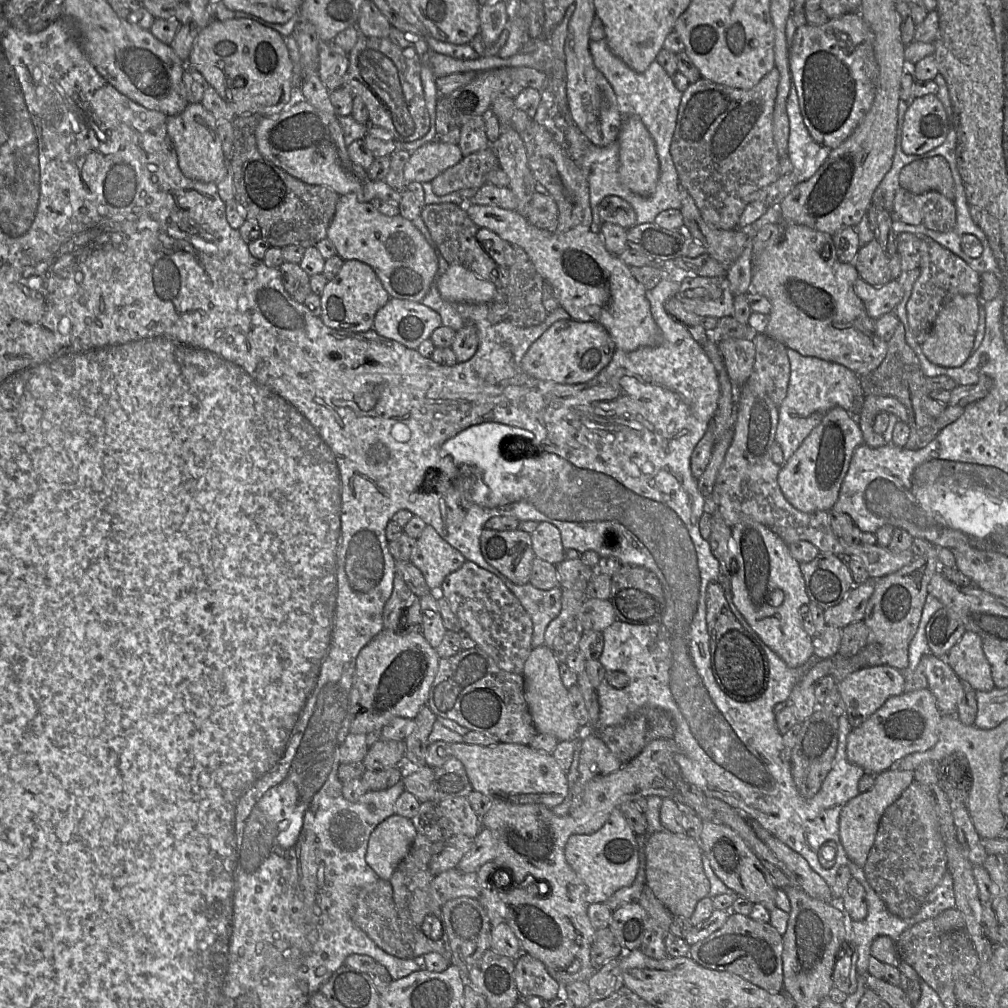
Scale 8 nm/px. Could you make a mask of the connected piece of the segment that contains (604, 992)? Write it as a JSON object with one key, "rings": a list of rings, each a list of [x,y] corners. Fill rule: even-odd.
{"rings":[[[613,958],[596,968],[587,980],[592,1001],[602,1000],[624,986],[620,958]]]}

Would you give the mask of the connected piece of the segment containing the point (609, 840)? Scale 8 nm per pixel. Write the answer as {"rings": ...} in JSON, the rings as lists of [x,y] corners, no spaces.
{"rings":[[[619,808],[592,834],[572,834],[565,846],[565,858],[586,887],[586,901],[605,903],[618,889],[634,883],[639,868],[636,834]]]}

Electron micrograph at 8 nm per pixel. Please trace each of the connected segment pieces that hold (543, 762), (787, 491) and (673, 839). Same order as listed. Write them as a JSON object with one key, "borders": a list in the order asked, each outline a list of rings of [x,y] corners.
{"borders":[[[[499,742],[491,746],[450,743],[451,756],[464,765],[473,790],[489,798],[499,798],[512,803],[538,803],[553,808],[563,803],[569,793],[567,772],[553,754],[538,751],[529,745]]],[[[834,407],[822,418],[803,440],[799,448],[784,462],[778,474],[778,484],[785,499],[797,510],[805,513],[830,511],[839,497],[843,480],[857,447],[863,444],[862,431],[856,416],[841,407]]],[[[668,830],[654,833],[645,848],[645,884],[667,907],[674,917],[690,918],[697,903],[709,896],[710,882],[702,864],[703,850],[699,840],[687,834],[676,834]]]]}

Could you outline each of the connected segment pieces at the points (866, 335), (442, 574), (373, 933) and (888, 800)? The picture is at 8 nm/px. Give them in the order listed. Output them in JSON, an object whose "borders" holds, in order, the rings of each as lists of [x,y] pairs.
{"borders":[[[[786,224],[779,240],[754,258],[752,266],[751,290],[767,298],[772,305],[764,334],[787,349],[840,364],[857,376],[875,370],[886,356],[887,343],[875,333],[874,320],[868,316],[863,302],[854,292],[856,279],[858,272],[854,263],[838,259],[832,235],[802,225]]],[[[426,525],[411,554],[410,562],[423,574],[430,593],[438,593],[444,579],[467,561],[463,554]]],[[[378,879],[357,890],[352,909],[353,923],[386,953],[400,959],[413,959],[410,946],[405,942],[400,931],[399,919],[393,899],[393,888],[388,880]]],[[[889,769],[875,775],[873,787],[859,793],[847,802],[840,813],[839,835],[841,843],[851,862],[864,868],[867,857],[875,841],[879,822],[886,808],[892,805],[903,791],[914,781],[914,771]]]]}

